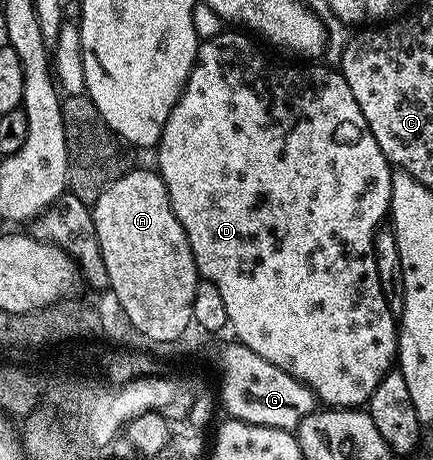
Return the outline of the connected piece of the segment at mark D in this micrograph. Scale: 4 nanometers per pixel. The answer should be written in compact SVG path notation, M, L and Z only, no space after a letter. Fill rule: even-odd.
M223 32L212 40L203 41L200 47L197 48L197 64L192 68L183 96L175 104L171 117L163 128L163 136L156 147L156 154L158 154L157 171L163 178L164 185L167 186L171 208L174 210L174 214L178 218L178 222L182 226L182 230L192 247L196 271L203 279L210 281L214 286L218 286L218 294L222 294L222 302L226 306L226 314L228 315L231 331L236 331L235 339L239 343L245 344L250 350L254 350L254 354L266 358L266 362L274 362L274 366L278 366L278 370L286 370L286 374L290 374L295 380L303 382L306 387L312 389L312 395L316 397L317 401L324 403L325 400L325 405L331 406L333 409L355 409L357 406L367 405L368 399L374 394L374 390L378 386L378 382L382 382L382 378L393 367L394 357L398 352L398 320L397 317L390 314L390 310L384 301L382 286L378 282L378 266L376 265L376 251L374 250L376 233L381 225L383 225L380 223L383 220L385 223L386 217L390 212L390 205L392 203L392 173L394 168L382 154L382 150L378 146L378 142L374 138L374 134L358 106L354 94L350 94L350 86L344 76L333 67L332 69L324 66L282 68L276 63L270 62L264 55L258 54L253 42L248 37L242 34Z

